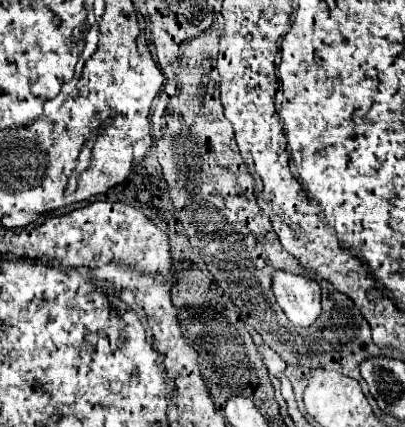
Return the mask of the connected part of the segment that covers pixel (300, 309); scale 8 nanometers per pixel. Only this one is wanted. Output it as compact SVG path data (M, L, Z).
M274 273L272 289L274 295L278 291L278 305L290 323L306 327L320 317L320 287L314 279L292 273Z

